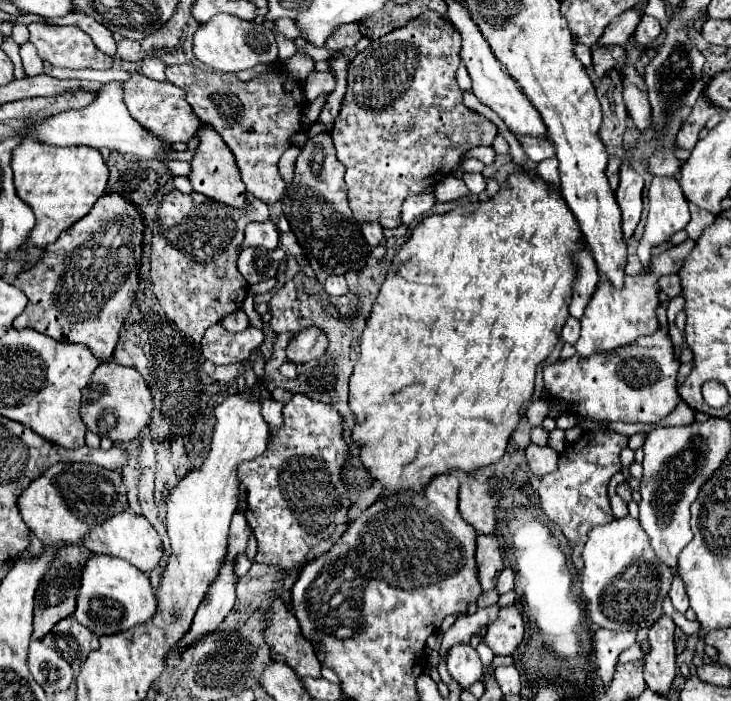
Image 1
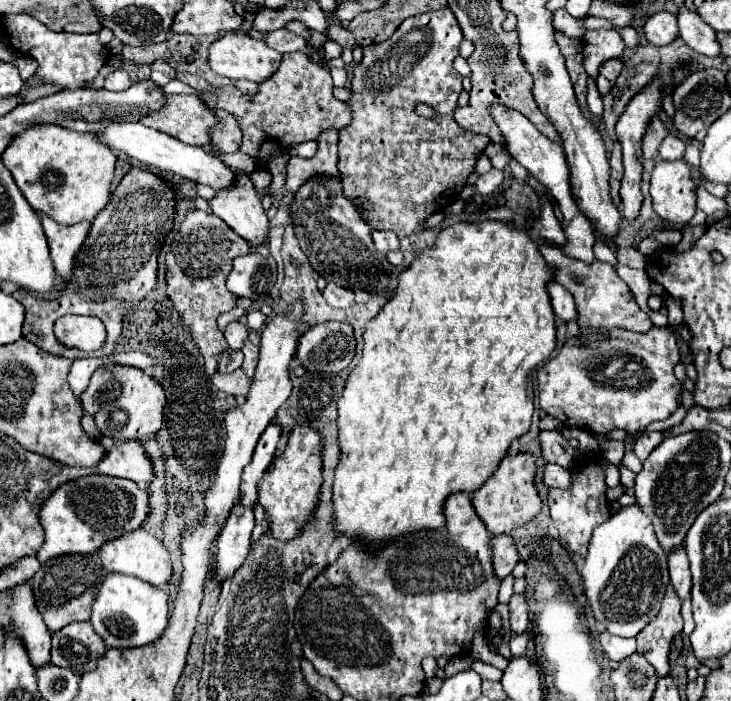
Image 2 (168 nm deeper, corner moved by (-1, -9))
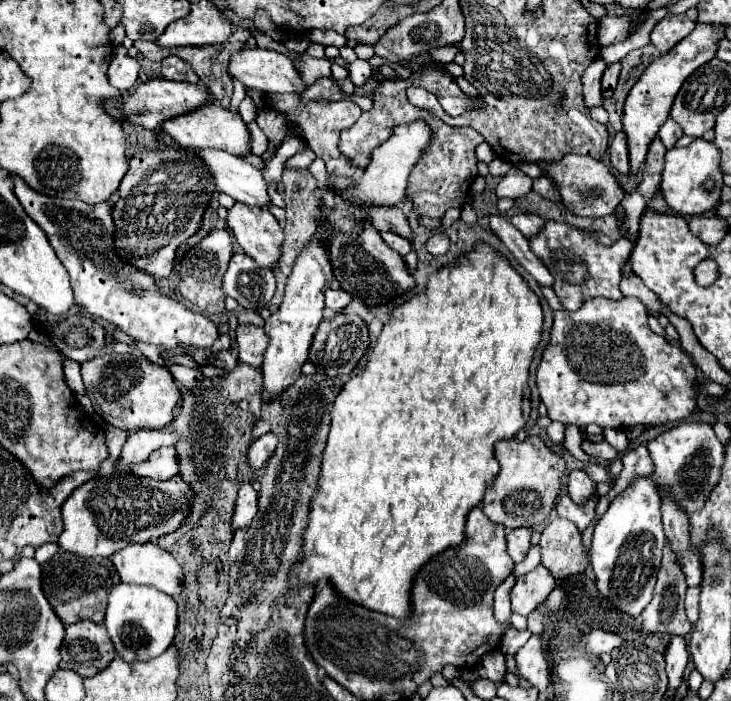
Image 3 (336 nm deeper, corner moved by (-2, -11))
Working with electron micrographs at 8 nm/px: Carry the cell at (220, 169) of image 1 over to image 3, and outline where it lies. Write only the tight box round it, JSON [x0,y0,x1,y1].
[226,202,284,268]

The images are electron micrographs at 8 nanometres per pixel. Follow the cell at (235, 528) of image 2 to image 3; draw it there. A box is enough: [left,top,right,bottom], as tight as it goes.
[230,484,258,534]

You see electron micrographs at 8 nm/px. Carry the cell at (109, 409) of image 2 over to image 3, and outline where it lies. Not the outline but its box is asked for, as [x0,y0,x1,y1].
[82,354,180,430]

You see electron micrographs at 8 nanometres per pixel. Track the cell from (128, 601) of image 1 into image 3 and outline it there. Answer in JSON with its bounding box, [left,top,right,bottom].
[104,582,178,662]

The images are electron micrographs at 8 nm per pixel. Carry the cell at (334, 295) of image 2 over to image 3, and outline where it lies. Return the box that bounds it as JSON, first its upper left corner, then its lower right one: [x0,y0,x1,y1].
[326,290,352,312]

